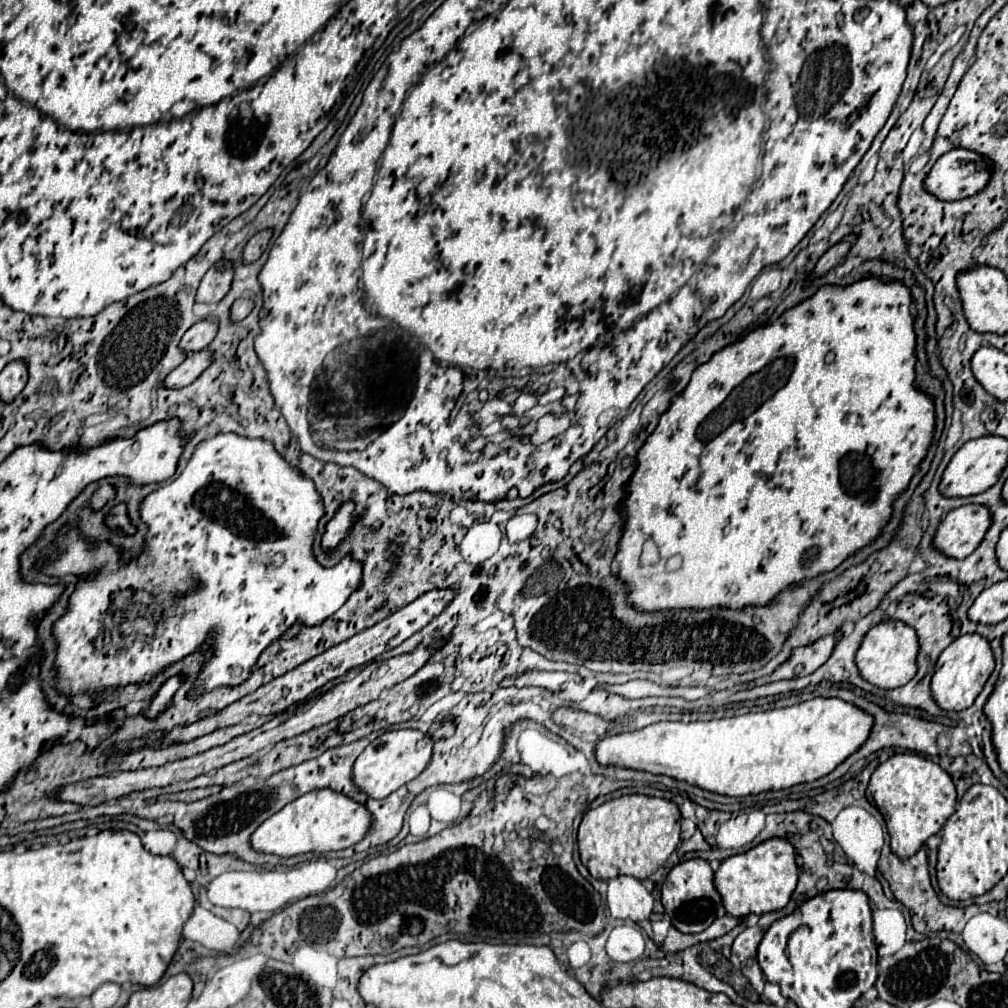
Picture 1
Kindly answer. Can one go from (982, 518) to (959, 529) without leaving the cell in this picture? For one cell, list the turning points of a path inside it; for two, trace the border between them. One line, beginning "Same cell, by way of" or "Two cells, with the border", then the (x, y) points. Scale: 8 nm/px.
Same cell, by way of (969, 519)

